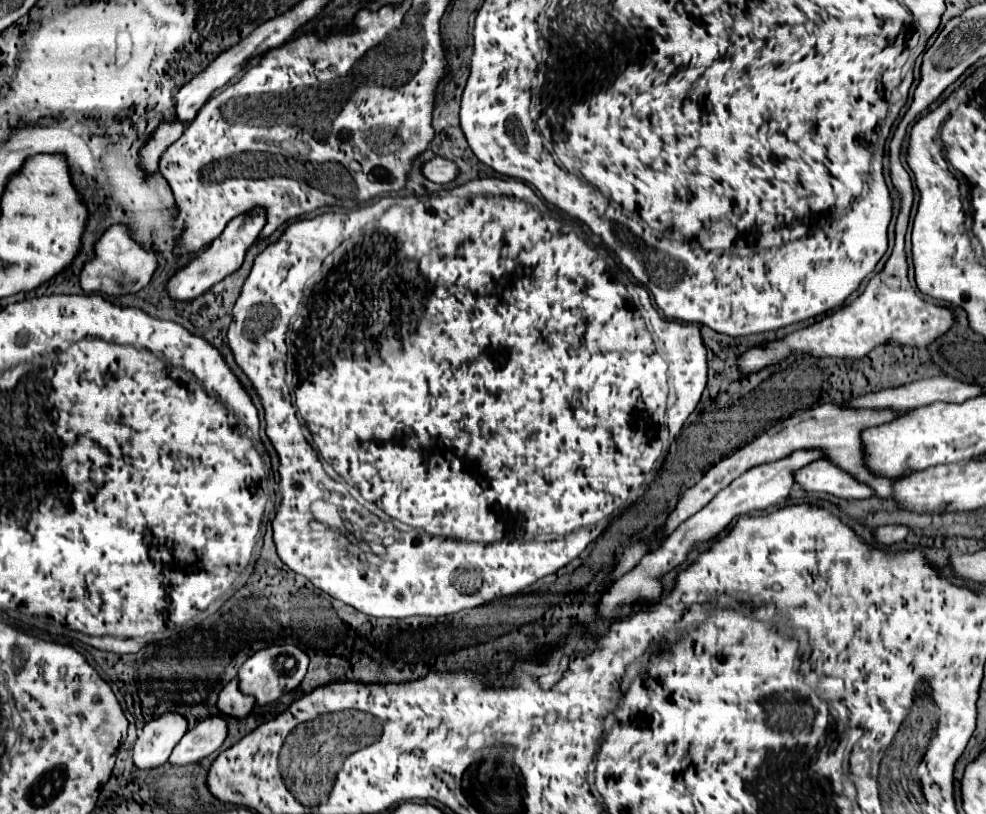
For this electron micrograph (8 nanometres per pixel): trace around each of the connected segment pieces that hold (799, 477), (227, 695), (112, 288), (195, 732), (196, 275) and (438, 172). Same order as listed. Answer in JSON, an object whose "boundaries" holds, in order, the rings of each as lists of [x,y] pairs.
{"boundaries":[[[[820,460],[804,466],[804,470],[796,472],[796,482],[808,492],[826,492],[838,498],[870,498],[872,488],[854,478],[850,472],[842,470],[830,460]]],[[[238,678],[230,680],[220,696],[218,696],[218,710],[224,714],[224,716],[234,716],[234,718],[244,718],[252,712],[254,708],[254,698],[244,694],[240,688],[238,688]]],[[[124,224],[110,226],[102,238],[94,244],[94,258],[84,264],[80,272],[80,286],[84,292],[98,292],[98,294],[110,294],[120,296],[128,292],[142,290],[156,270],[156,254],[146,252],[142,246],[138,246],[130,238],[130,230]]],[[[212,714],[204,718],[198,726],[188,730],[188,734],[184,734],[184,738],[174,748],[170,762],[176,766],[194,764],[206,758],[208,754],[216,752],[226,740],[226,736],[228,736],[226,718],[222,714]]],[[[256,206],[240,216],[236,216],[226,228],[224,232],[210,242],[210,246],[198,256],[194,258],[192,262],[188,262],[188,266],[184,266],[182,270],[178,270],[174,274],[174,278],[170,278],[168,282],[168,294],[174,298],[174,300],[192,300],[196,296],[200,296],[202,292],[206,292],[208,288],[212,288],[216,282],[220,282],[224,276],[236,272],[242,262],[244,262],[244,256],[246,256],[246,250],[258,240],[262,228],[266,224],[266,212]]],[[[436,156],[436,158],[428,160],[428,162],[424,162],[422,168],[420,168],[420,172],[422,172],[430,182],[448,184],[448,182],[452,182],[452,180],[456,178],[458,168],[456,168],[452,162],[448,162],[448,160]]]]}

